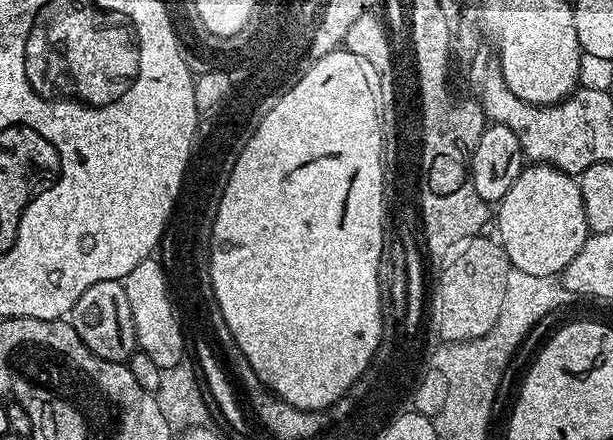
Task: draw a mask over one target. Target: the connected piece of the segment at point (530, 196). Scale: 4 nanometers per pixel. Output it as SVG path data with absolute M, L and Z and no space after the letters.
M525 164L520 170L518 179L510 186L510 191L495 206L494 225L500 232L498 242L510 259L513 270L517 274L525 273L528 279L536 276L553 274L553 270L560 269L574 259L577 250L582 249L582 243L590 236L586 211L582 207L582 191L579 180L571 173L564 173L553 165Z

